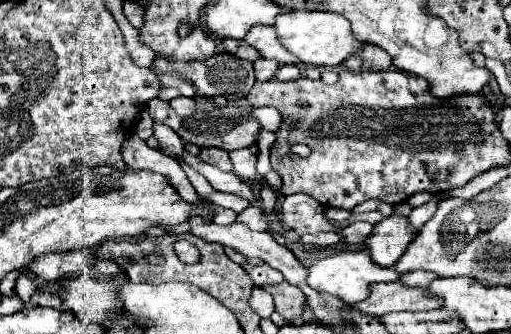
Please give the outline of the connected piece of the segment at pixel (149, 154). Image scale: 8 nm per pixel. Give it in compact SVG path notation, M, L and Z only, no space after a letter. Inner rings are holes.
M136 134L134 136L128 136L124 140L124 146L122 146L122 158L126 162L128 168L132 170L150 170L150 172L158 172L158 174L164 174L172 180L174 188L178 190L178 194L190 202L190 204L198 204L198 194L196 190L192 188L190 180L186 178L186 172L182 170L182 166L170 158L170 156L164 156L162 152L150 148L144 140L140 140Z

